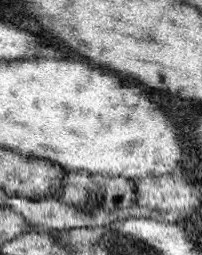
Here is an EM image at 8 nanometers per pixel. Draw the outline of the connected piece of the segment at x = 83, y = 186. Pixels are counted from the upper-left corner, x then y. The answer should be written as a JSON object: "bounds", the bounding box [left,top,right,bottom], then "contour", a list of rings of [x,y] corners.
{"bounds":[53,170,133,213],"contour":[[[63,170],[61,186],[53,190],[53,199],[64,202],[66,205],[83,210],[86,213],[101,211],[127,211],[133,205],[133,185],[124,176],[100,175],[87,173],[83,170]]]}

